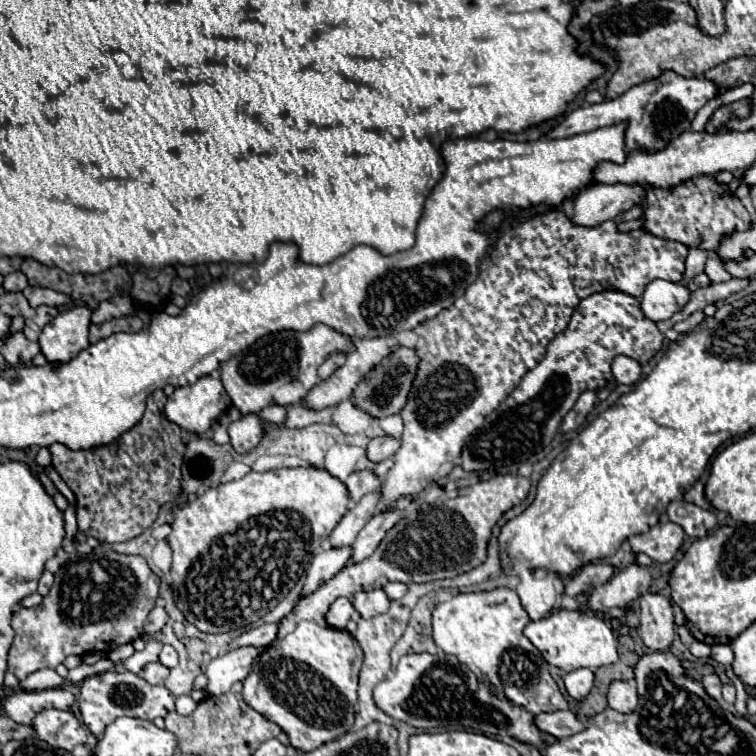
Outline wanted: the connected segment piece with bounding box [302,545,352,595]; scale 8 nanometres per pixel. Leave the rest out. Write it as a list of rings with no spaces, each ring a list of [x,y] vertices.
[[[332,547],[326,549],[322,553],[318,553],[310,567],[308,567],[308,577],[306,577],[306,585],[304,585],[304,593],[314,593],[320,585],[324,585],[328,579],[332,579],[340,569],[346,567],[348,559],[352,555],[352,547]]]

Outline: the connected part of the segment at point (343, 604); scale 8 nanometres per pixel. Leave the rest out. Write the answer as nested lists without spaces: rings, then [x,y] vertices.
[[[338,597],[332,605],[330,605],[330,611],[326,615],[326,621],[330,627],[336,627],[336,629],[344,629],[346,623],[352,619],[354,615],[354,605],[348,597]]]

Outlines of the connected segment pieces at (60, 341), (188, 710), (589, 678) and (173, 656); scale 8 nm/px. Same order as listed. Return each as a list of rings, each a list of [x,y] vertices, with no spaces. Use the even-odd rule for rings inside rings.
[[[74,305],[56,315],[40,333],[40,353],[48,363],[68,363],[76,353],[86,349],[90,309]]]
[[[182,695],[176,699],[176,711],[180,715],[192,715],[196,709],[196,701],[190,695]]]
[[[576,669],[564,675],[566,691],[576,701],[582,701],[590,693],[592,681],[594,681],[594,673],[590,669]]]
[[[164,645],[164,649],[160,651],[160,661],[166,665],[166,667],[176,667],[178,665],[178,653],[172,645]]]

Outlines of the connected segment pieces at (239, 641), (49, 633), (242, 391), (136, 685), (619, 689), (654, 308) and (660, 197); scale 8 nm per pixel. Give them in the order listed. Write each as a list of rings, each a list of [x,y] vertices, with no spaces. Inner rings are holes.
[[[268,623],[268,625],[258,625],[248,631],[244,631],[240,637],[236,637],[228,649],[240,649],[240,647],[268,647],[274,643],[278,633],[278,623]]]
[[[108,551],[104,555],[74,555],[60,567],[54,577],[54,585],[50,587],[50,593],[40,605],[30,609],[20,607],[12,615],[12,629],[16,635],[8,653],[8,671],[14,673],[18,679],[26,679],[30,673],[46,667],[56,669],[68,655],[108,655],[116,647],[134,641],[142,635],[144,619],[152,611],[160,587],[160,579],[152,573],[146,559],[136,555],[122,555],[116,551]]]
[[[318,323],[308,331],[278,331],[278,333],[268,333],[264,337],[260,337],[254,345],[250,345],[248,349],[240,351],[236,357],[222,361],[220,363],[220,373],[222,373],[222,385],[226,389],[226,393],[232,399],[232,405],[238,407],[238,411],[242,415],[248,413],[260,413],[264,407],[276,403],[276,405],[294,405],[300,403],[314,385],[318,385],[318,373],[316,369],[330,357],[330,353],[340,351],[340,353],[350,353],[354,351],[354,343],[350,337],[346,337],[344,333],[338,333],[336,329]]]
[[[106,671],[106,673],[86,677],[82,681],[78,707],[80,707],[82,723],[96,737],[102,737],[106,725],[110,725],[118,717],[136,717],[136,719],[148,719],[148,721],[154,721],[156,717],[164,717],[166,713],[174,711],[174,695],[164,685],[150,685],[136,673]]]
[[[614,681],[608,689],[608,705],[620,713],[632,713],[638,705],[634,681]]]
[[[652,281],[644,291],[640,303],[642,311],[652,321],[666,321],[690,301],[690,289],[672,281]]]
[[[696,175],[692,179],[686,179],[682,181],[680,185],[674,185],[674,187],[666,187],[666,189],[660,189],[660,187],[652,187],[652,189],[646,189],[644,191],[644,199],[642,199],[642,229],[654,237],[660,237],[660,239],[668,239],[668,241],[678,241],[686,247],[698,247],[698,249],[704,249],[704,251],[712,251],[718,255],[718,247],[720,247],[720,241],[726,237],[726,235],[732,235],[736,231],[748,231],[752,227],[752,215],[748,213],[748,209],[740,203],[738,197],[734,197],[734,193],[728,191],[728,185],[724,183],[718,183],[714,179],[714,175]]]

